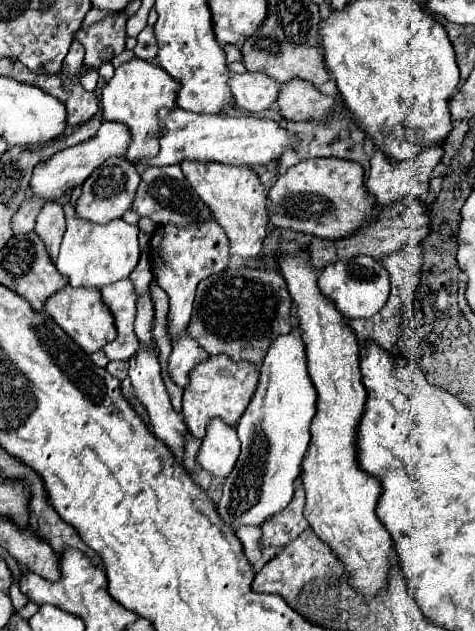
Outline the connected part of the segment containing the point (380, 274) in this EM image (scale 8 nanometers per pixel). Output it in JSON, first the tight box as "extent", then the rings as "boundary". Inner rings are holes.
{"extent":[318,256,390,318],"boundary":[[[354,256],[350,260],[336,260],[334,264],[326,264],[326,268],[318,276],[320,292],[336,304],[336,310],[346,318],[370,318],[384,304],[390,294],[390,278],[388,270],[370,256]]]}

